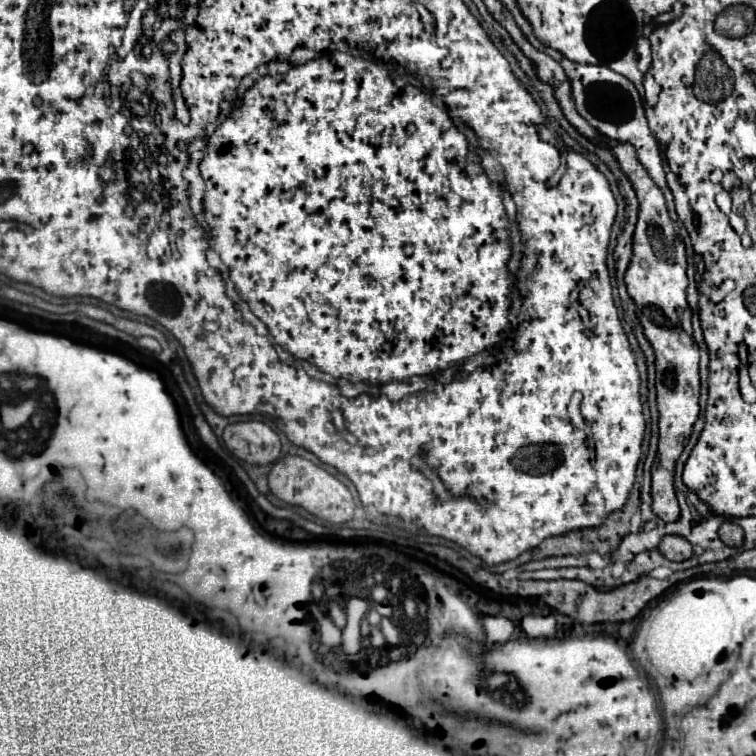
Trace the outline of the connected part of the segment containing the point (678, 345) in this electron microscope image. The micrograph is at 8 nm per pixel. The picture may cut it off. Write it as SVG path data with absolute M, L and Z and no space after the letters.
M626 142L610 144L620 170L632 182L638 196L638 222L632 236L632 260L624 274L624 282L630 298L636 304L636 316L642 324L656 356L656 402L658 402L658 454L652 466L652 510L664 522L674 522L680 516L680 508L674 492L674 466L684 450L684 444L698 418L700 406L700 374L698 374L698 348L692 340L690 308L686 302L686 248L682 238L676 236L676 226L668 216L664 196L656 190L656 184L648 172L638 164L636 152Z

